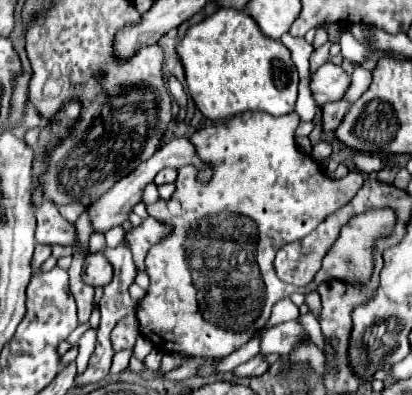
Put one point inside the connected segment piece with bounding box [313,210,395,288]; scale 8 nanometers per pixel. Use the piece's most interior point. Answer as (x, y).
(350, 259)

